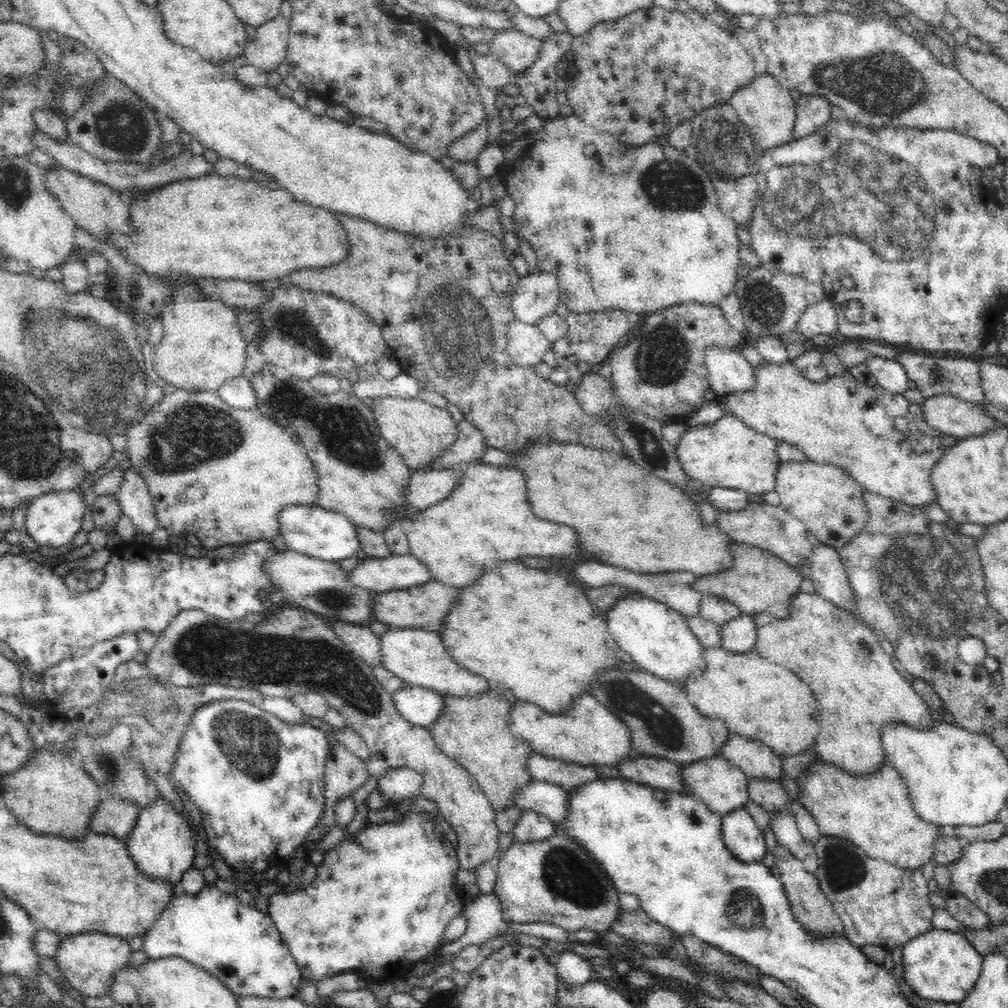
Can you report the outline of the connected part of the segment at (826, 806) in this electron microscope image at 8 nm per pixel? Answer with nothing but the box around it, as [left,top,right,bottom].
[796,759,941,871]

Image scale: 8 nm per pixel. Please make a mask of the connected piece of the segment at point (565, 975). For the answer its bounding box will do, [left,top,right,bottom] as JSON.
[554,950,593,989]

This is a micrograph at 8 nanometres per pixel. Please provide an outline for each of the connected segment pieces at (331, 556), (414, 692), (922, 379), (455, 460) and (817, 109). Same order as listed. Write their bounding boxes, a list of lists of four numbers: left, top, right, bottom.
[[279,504,360,563],[393,684,444,728],[894,351,985,403],[428,419,488,469],[794,95,832,139]]

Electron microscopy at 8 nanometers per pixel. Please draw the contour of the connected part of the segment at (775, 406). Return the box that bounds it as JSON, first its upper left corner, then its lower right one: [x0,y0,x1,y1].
[718,361,948,510]

